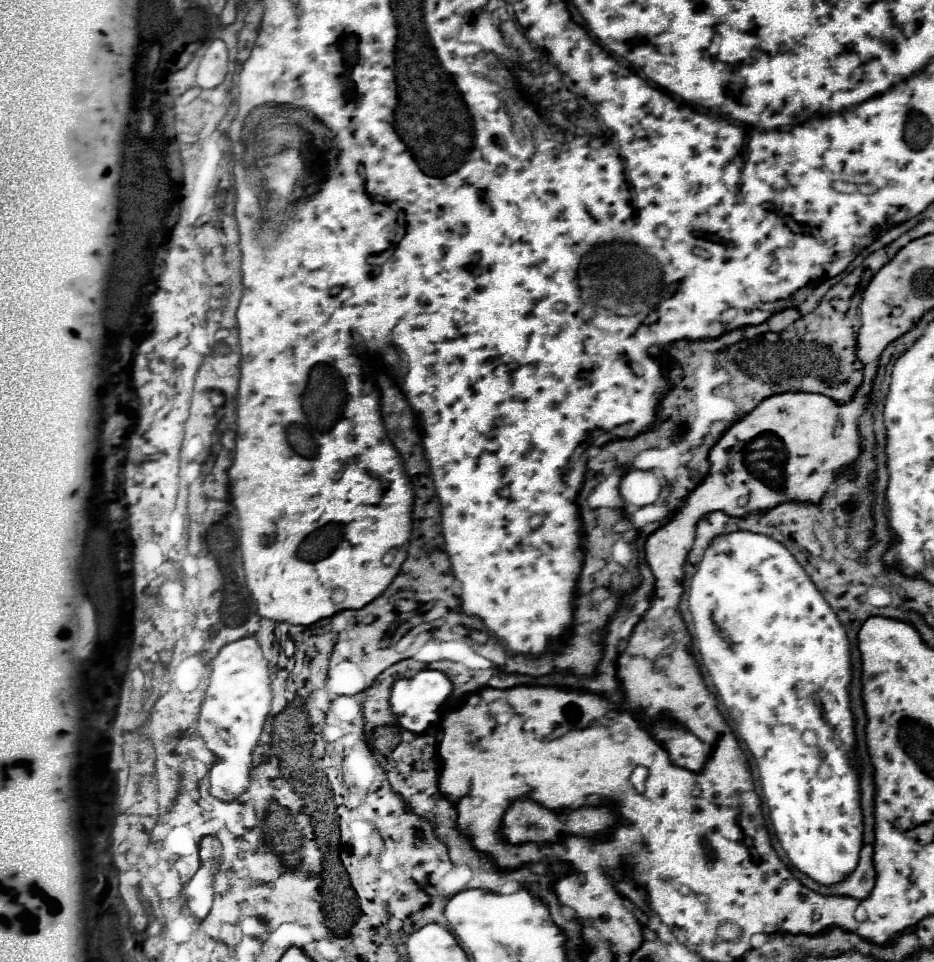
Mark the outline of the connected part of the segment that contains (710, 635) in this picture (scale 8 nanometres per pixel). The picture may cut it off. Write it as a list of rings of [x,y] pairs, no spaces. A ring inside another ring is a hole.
[[[733,532],[725,534],[725,550],[719,552],[717,544],[713,542],[705,554],[703,560],[697,568],[697,574],[693,576],[691,582],[691,614],[695,622],[695,636],[699,642],[699,650],[703,656],[703,664],[707,666],[713,684],[731,716],[735,722],[737,734],[743,738],[747,744],[749,752],[755,756],[761,784],[765,790],[765,798],[771,810],[771,820],[777,832],[777,838],[787,852],[789,860],[795,864],[797,870],[805,872],[809,878],[813,878],[819,884],[833,884],[841,880],[841,876],[849,876],[853,868],[857,866],[857,856],[861,850],[861,840],[863,840],[863,816],[861,816],[861,806],[859,806],[859,782],[857,782],[857,760],[853,756],[853,744],[855,744],[855,732],[853,732],[853,714],[849,710],[849,692],[847,686],[851,682],[851,662],[849,662],[849,640],[845,634],[845,628],[837,620],[835,612],[829,608],[821,592],[815,588],[811,578],[803,570],[795,570],[795,558],[793,554],[783,546],[777,544],[775,540],[769,540],[769,536],[753,534],[753,532]],[[805,730],[813,730],[817,734],[817,742],[813,746],[807,746],[801,736]],[[819,766],[821,770],[827,770],[827,778],[819,778]]]

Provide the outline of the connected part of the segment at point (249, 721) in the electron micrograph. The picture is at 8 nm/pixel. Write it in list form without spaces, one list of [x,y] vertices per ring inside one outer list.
[[[221,648],[211,660],[211,668],[198,724],[178,738],[190,738],[187,744],[195,744],[199,738],[207,744],[217,756],[209,770],[209,792],[223,802],[233,802],[247,790],[251,780],[251,756],[271,708],[271,682],[263,652],[247,652],[247,648]]]

